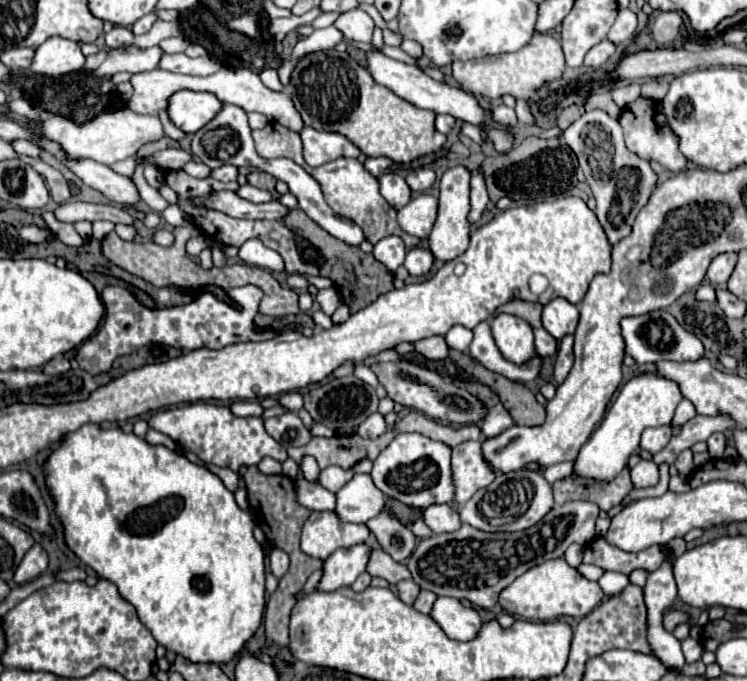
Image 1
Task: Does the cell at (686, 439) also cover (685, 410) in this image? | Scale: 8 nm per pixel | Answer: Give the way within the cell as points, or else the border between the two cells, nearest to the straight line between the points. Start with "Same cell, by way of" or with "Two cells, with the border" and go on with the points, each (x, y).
Two cells, with the border (681, 427), (684, 426), (686, 422), (689, 422), (690, 420), (692, 420), (692, 418), (694, 418), (694, 416), (697, 415)

